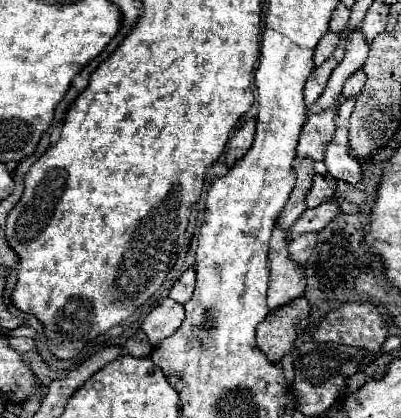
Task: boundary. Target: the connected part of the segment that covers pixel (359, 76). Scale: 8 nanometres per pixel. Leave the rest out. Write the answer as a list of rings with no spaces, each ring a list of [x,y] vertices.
[[[358,70],[358,72],[352,74],[352,76],[348,78],[348,82],[344,84],[342,96],[344,96],[344,98],[354,98],[354,96],[358,96],[358,94],[362,92],[364,84],[366,84],[366,74],[364,74],[362,70]]]

